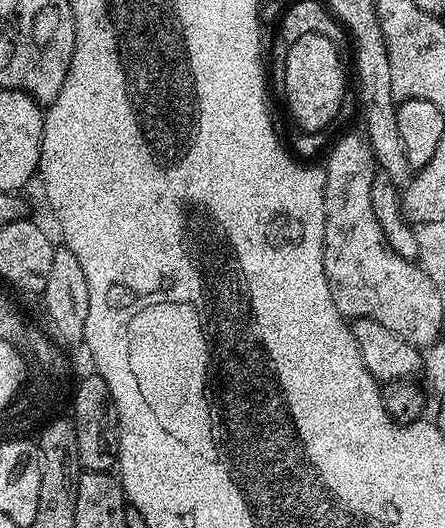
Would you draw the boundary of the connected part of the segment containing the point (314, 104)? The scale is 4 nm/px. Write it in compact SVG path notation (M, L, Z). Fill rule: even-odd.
M309 33L306 37L298 37L298 41L287 44L288 52L284 55L284 99L288 102L288 111L292 114L292 119L297 123L299 130L304 133L317 133L316 131L324 131L332 122L340 119L340 91L350 91L350 79L344 76L344 63L340 60L342 54L341 48L334 46L326 37L322 37L318 33Z

